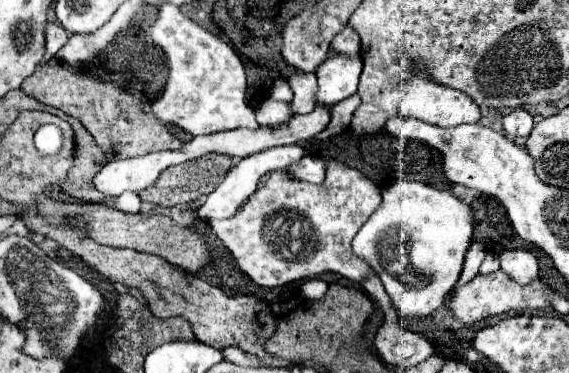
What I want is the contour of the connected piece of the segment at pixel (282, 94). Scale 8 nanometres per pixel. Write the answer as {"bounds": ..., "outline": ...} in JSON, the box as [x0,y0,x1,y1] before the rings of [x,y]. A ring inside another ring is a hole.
{"bounds":[270,81,292,101],"outline":[[[276,81],[276,83],[272,85],[270,97],[272,97],[272,99],[278,99],[278,101],[292,101],[292,89],[290,89],[290,85]]]}

